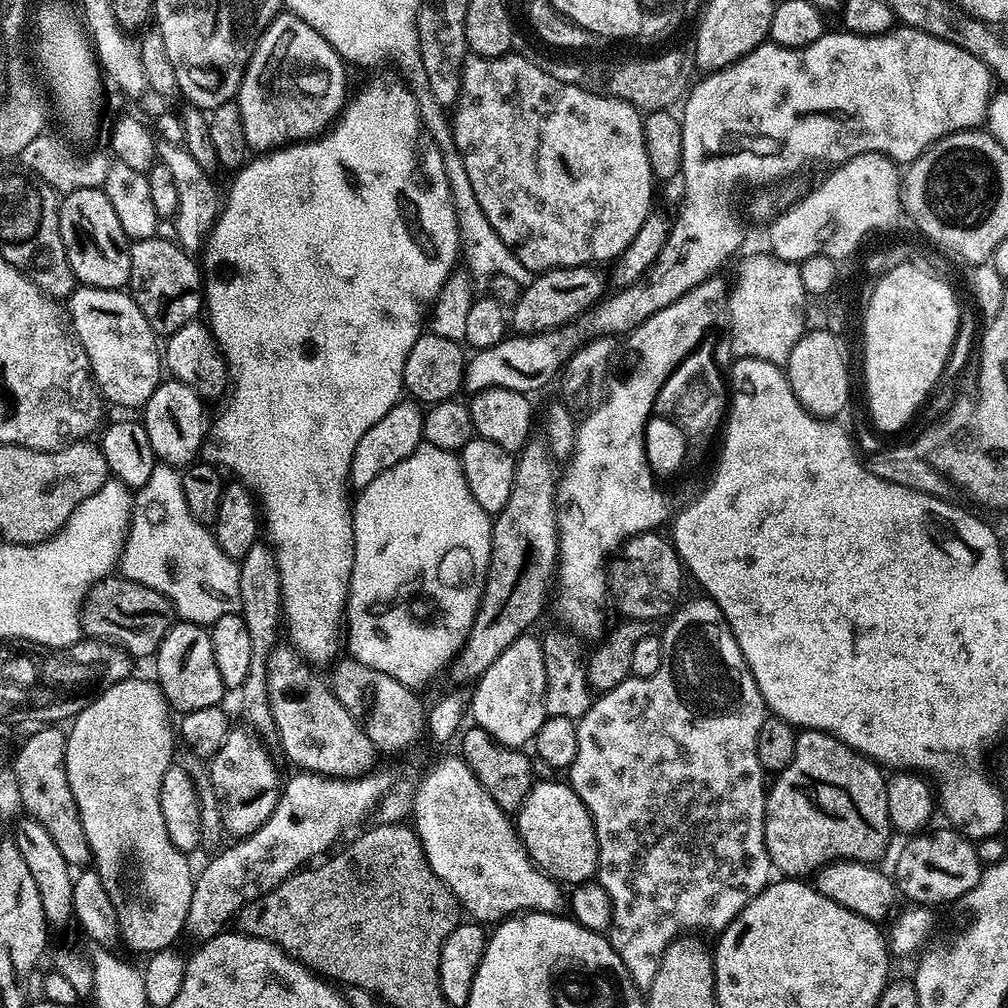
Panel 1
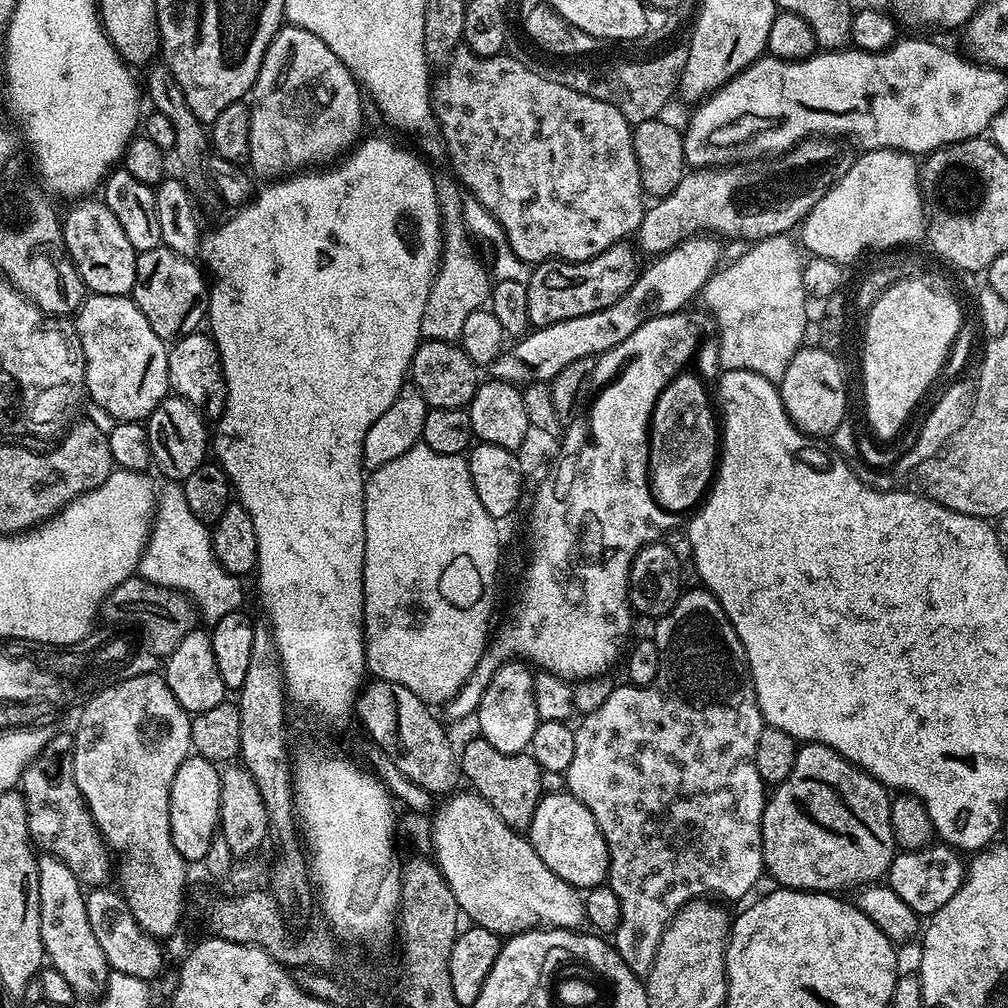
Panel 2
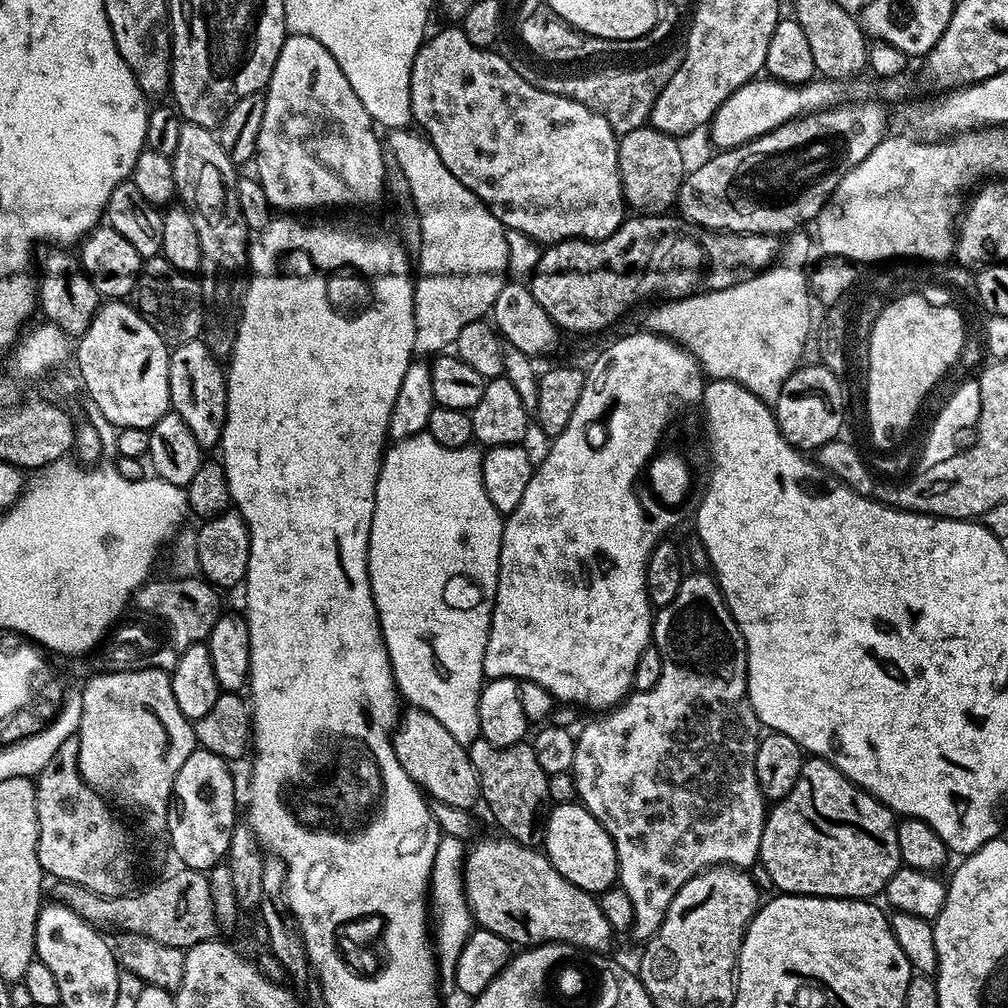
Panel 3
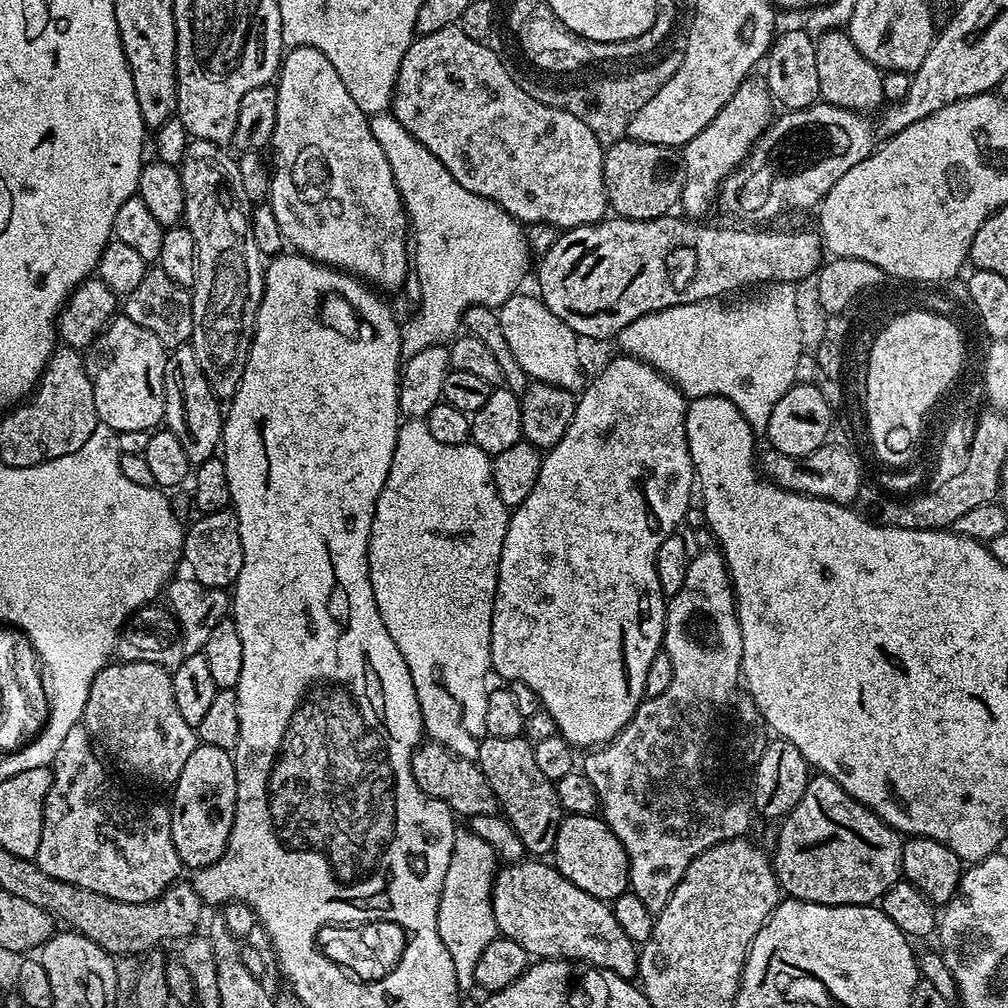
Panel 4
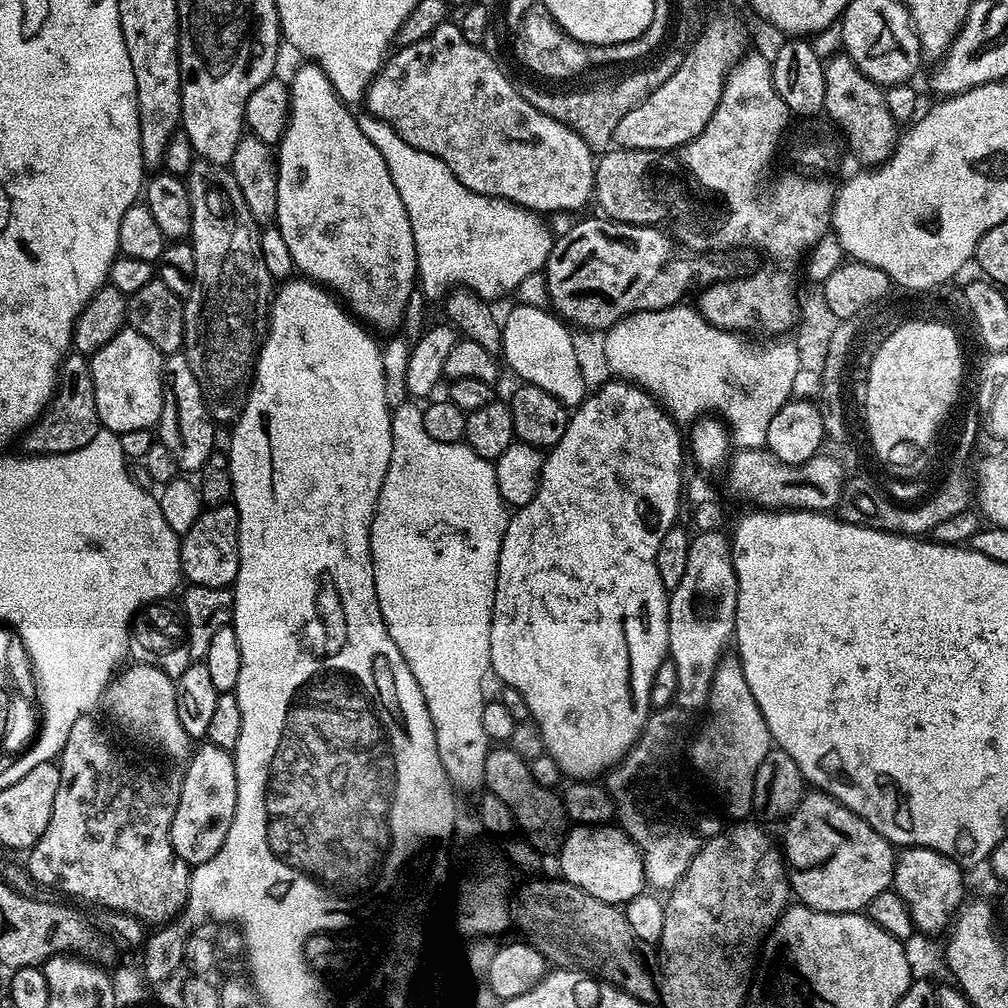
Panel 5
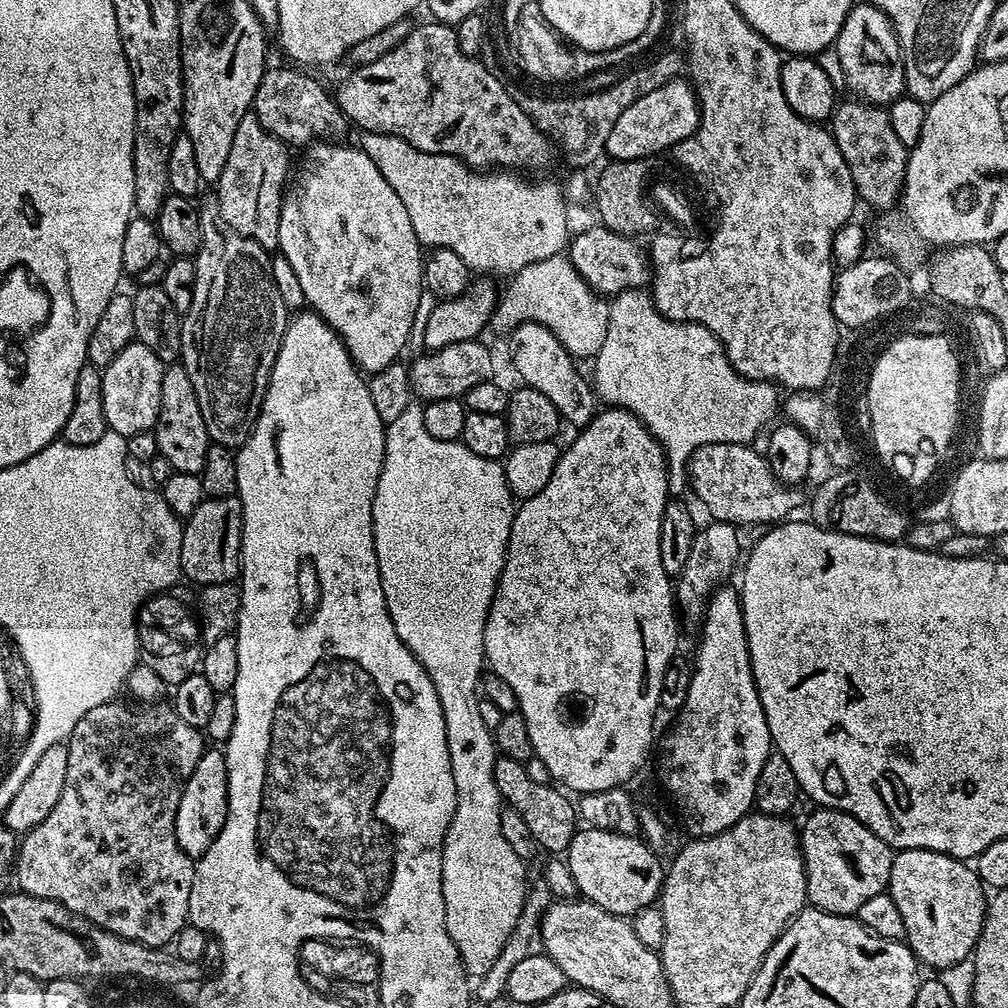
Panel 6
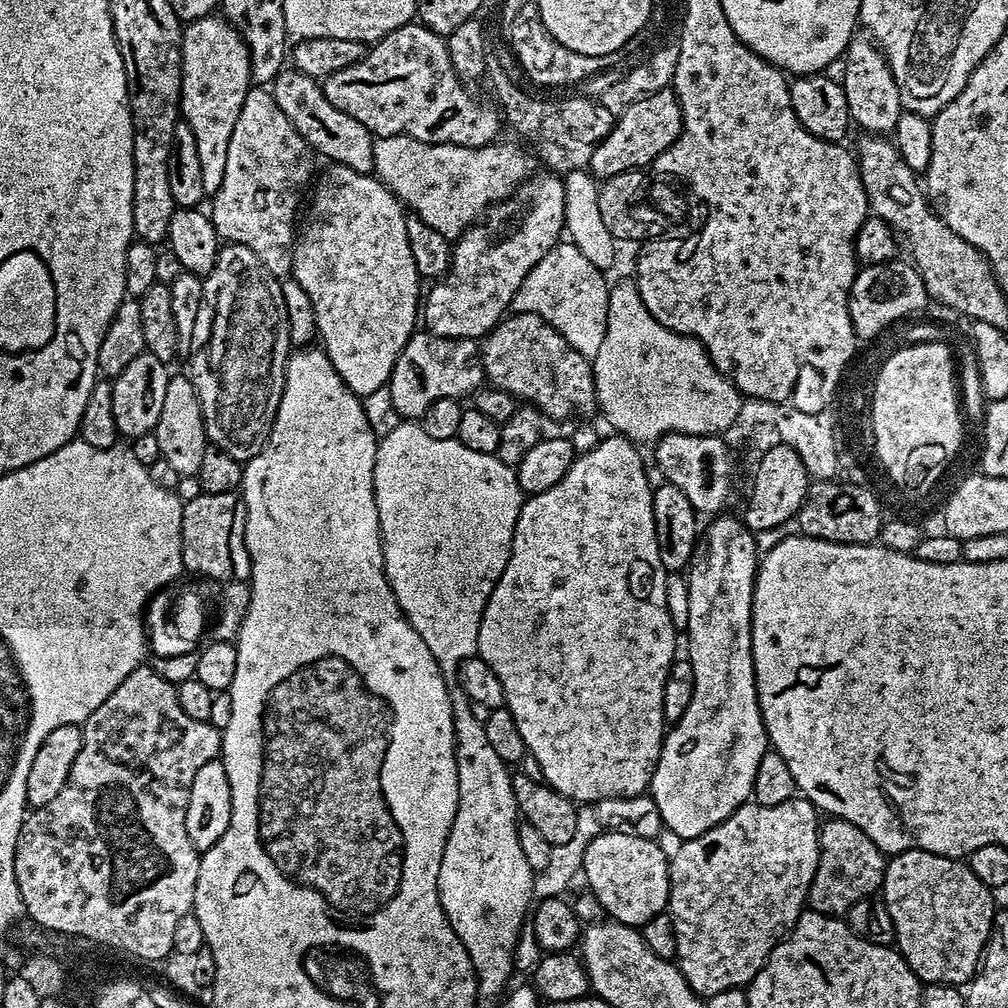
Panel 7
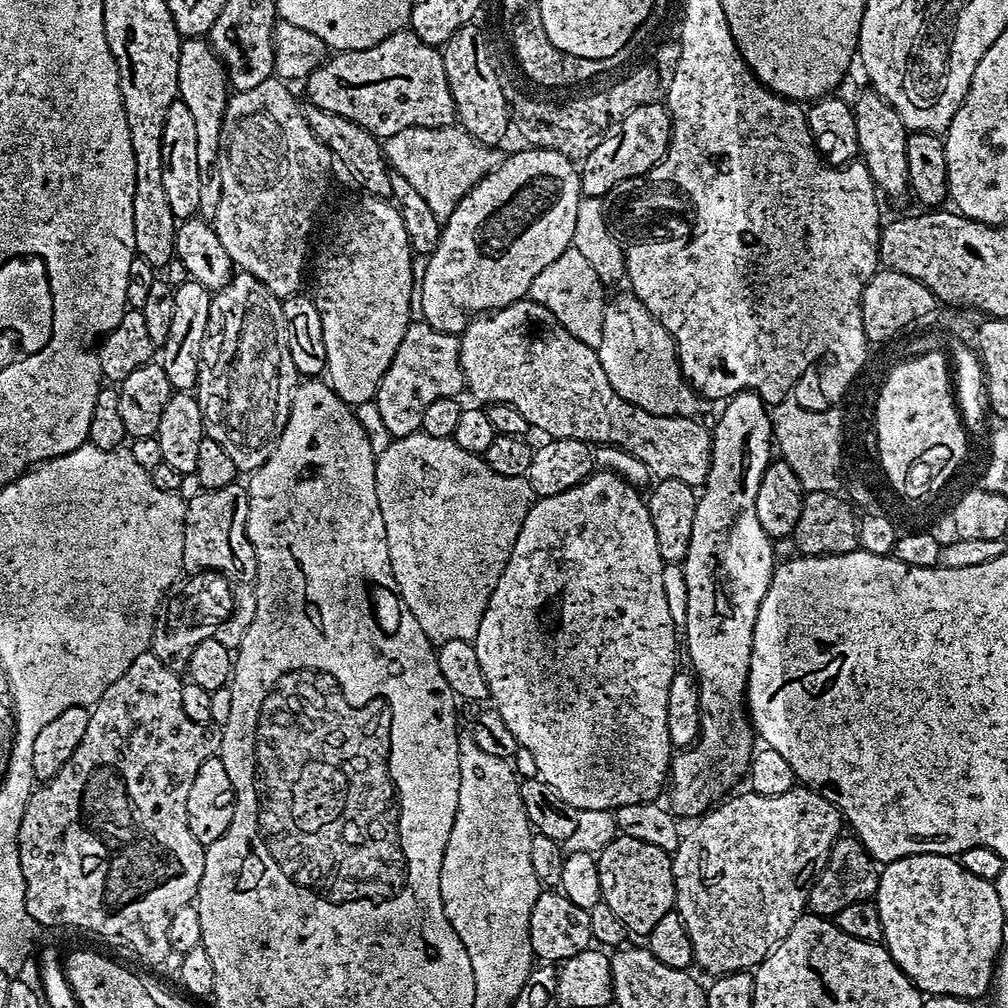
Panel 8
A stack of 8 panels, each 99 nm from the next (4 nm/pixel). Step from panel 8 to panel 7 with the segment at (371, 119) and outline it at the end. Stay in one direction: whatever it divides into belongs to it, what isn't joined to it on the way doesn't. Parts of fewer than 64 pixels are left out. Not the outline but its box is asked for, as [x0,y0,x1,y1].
[322,22,502,148]

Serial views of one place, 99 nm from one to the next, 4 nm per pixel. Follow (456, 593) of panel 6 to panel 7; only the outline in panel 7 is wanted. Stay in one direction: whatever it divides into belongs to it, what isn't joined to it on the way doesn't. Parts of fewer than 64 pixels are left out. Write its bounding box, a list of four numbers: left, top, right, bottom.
[374,422,534,997]

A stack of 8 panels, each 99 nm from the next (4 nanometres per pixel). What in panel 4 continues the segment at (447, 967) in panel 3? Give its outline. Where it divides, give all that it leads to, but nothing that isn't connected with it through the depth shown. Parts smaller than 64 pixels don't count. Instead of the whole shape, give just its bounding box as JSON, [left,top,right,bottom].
[438,830,498,993]

